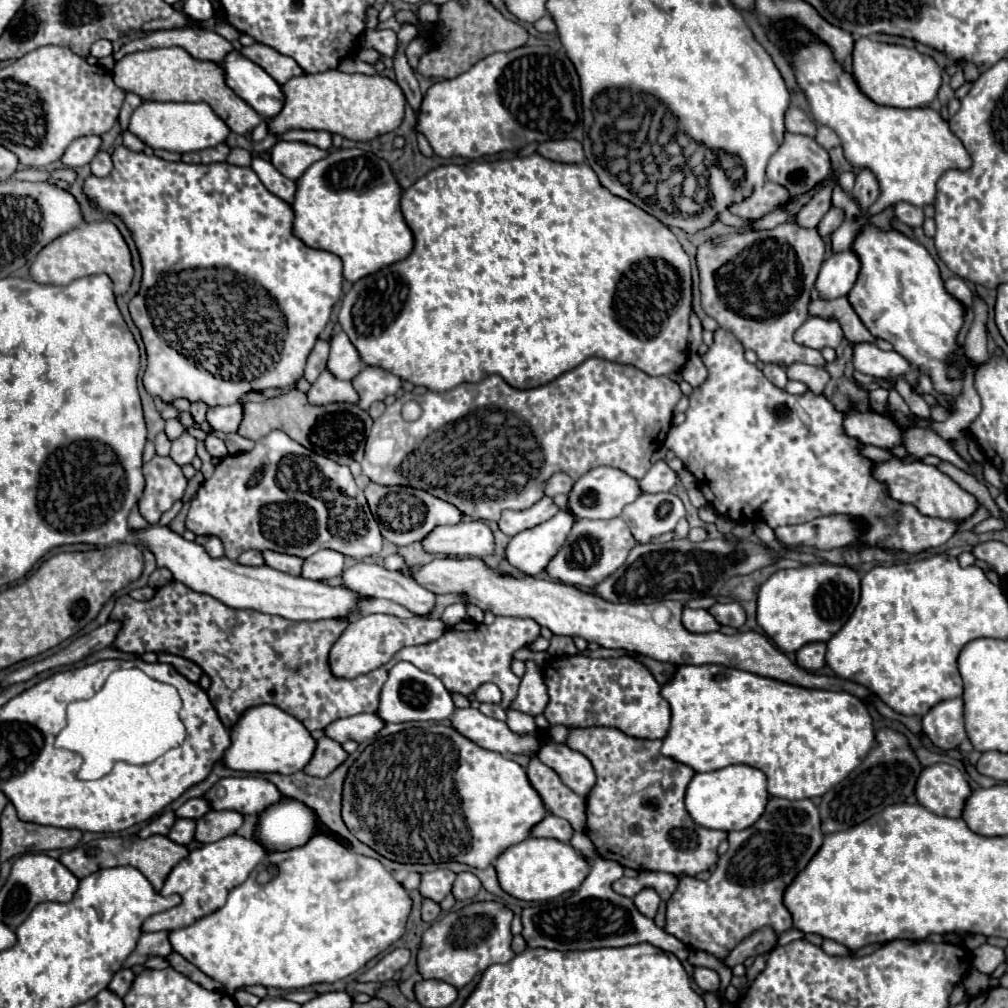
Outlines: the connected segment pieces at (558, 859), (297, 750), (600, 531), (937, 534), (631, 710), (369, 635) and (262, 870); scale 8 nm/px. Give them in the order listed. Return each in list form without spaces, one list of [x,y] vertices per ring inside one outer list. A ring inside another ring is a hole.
[[[529,837],[499,855],[499,859],[495,861],[495,869],[501,887],[509,895],[523,901],[547,901],[567,891],[575,891],[589,875],[589,861],[569,843],[561,843],[557,839]]]
[[[259,705],[247,709],[239,723],[231,729],[231,747],[225,751],[225,765],[235,771],[247,773],[283,773],[291,775],[301,771],[313,757],[317,743],[301,721],[281,711],[275,705]]]
[[[621,517],[607,519],[607,521],[579,519],[573,525],[571,535],[567,537],[567,541],[559,549],[559,553],[549,561],[545,571],[555,581],[575,585],[579,589],[593,589],[597,583],[605,581],[609,575],[613,575],[613,571],[617,571],[617,567],[621,567],[621,563],[625,563],[629,551],[635,545],[637,545],[637,541],[633,539],[627,523]]]
[[[723,329],[715,333],[715,341],[703,355],[703,363],[709,375],[705,383],[693,389],[691,403],[685,413],[687,419],[681,425],[671,427],[663,445],[673,449],[673,453],[683,461],[685,469],[695,477],[699,491],[719,515],[733,523],[761,519],[773,529],[779,525],[813,521],[825,515],[849,515],[857,521],[859,537],[847,547],[889,549],[909,555],[921,553],[929,547],[939,547],[955,535],[959,523],[921,515],[913,505],[889,499],[885,483],[873,477],[873,461],[861,455],[861,443],[855,437],[845,435],[845,413],[837,411],[823,393],[815,395],[807,389],[803,395],[791,395],[775,387],[755,365],[745,361],[743,345]]]
[[[553,657],[543,667],[543,679],[549,687],[549,705],[543,715],[553,725],[617,727],[623,733],[639,739],[663,739],[669,731],[671,711],[669,703],[665,703],[661,697],[659,683],[645,665],[631,657]]]
[[[367,615],[361,617],[343,631],[343,635],[335,641],[331,649],[331,671],[337,677],[343,679],[353,679],[359,675],[365,675],[381,665],[385,665],[399,649],[407,645],[423,645],[429,641],[435,641],[443,635],[445,625],[439,619],[421,619],[421,617],[411,617],[411,619],[399,619],[393,615]]]
[[[313,835],[303,847],[269,853],[243,885],[231,889],[221,909],[189,927],[171,931],[169,941],[173,951],[219,981],[227,995],[243,985],[303,989],[315,983],[333,983],[363,969],[405,933],[409,911],[409,893],[377,859],[353,853],[329,835]]]

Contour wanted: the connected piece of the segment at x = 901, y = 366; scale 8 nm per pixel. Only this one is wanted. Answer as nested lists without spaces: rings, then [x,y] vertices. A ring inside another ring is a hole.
[[[875,343],[855,345],[853,365],[857,371],[871,377],[887,377],[887,379],[905,377],[911,387],[915,387],[919,379],[919,371],[907,359],[903,359],[895,351],[881,351]]]

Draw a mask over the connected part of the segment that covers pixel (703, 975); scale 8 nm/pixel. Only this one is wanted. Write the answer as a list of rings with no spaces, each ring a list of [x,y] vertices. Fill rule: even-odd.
[[[695,967],[693,981],[697,983],[697,987],[701,991],[707,991],[707,993],[717,993],[717,989],[719,989],[719,975],[705,967]]]

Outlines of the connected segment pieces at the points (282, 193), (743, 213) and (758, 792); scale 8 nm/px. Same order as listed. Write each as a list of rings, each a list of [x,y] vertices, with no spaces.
[[[255,157],[255,159],[251,161],[251,169],[259,175],[261,183],[263,183],[273,195],[281,197],[281,199],[287,201],[287,203],[293,203],[295,191],[297,191],[295,181],[283,177],[283,175],[273,167],[271,161],[265,161],[265,159],[261,159],[261,157]]]
[[[765,181],[765,185],[755,189],[749,199],[745,199],[737,205],[731,205],[729,211],[739,217],[745,217],[745,219],[759,219],[765,213],[773,211],[779,203],[787,203],[787,201],[789,201],[789,193],[783,187],[779,187],[771,181]]]
[[[729,765],[709,773],[695,773],[685,791],[687,813],[697,825],[727,833],[751,827],[765,811],[767,799],[765,773],[751,765]]]

